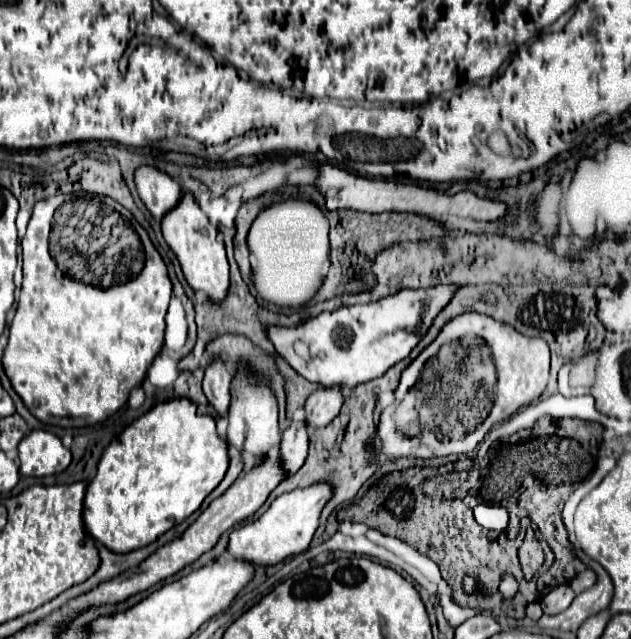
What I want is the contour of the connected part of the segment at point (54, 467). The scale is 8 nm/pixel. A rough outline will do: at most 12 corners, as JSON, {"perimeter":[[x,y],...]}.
{"perimeter":[[32,430],[18,446],[22,476],[64,472],[60,438]]}

